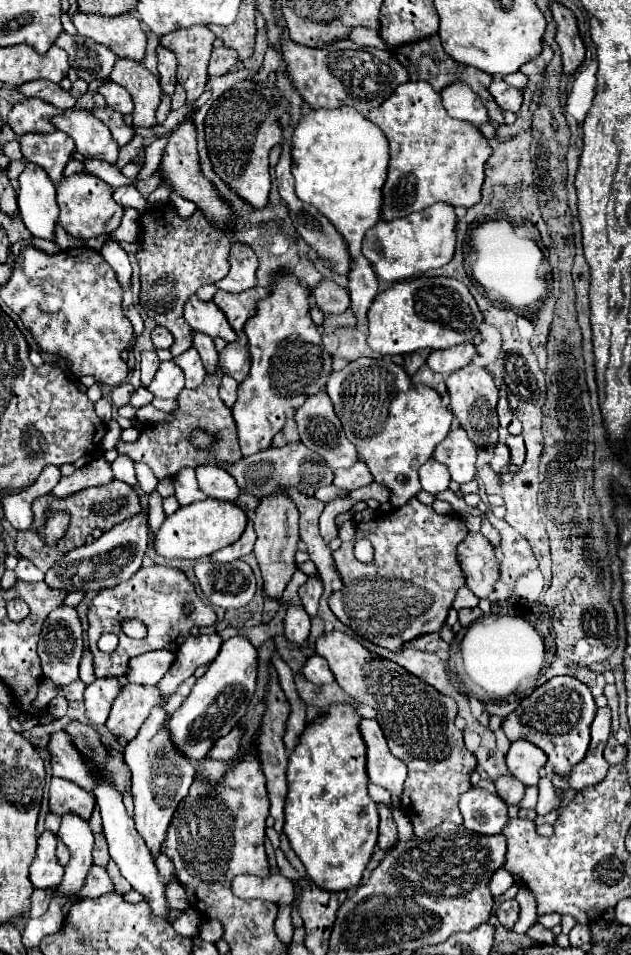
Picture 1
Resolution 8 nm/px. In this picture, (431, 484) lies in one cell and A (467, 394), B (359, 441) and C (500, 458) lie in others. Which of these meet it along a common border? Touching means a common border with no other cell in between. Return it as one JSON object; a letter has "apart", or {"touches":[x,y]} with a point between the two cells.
{"A":"apart","B":{"touches":[418,472]},"C":"apart"}

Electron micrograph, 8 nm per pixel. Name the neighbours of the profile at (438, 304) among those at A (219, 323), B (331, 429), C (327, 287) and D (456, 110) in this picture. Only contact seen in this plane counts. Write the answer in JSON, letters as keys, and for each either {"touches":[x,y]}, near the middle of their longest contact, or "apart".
{"A":"apart","B":"apart","C":"apart","D":"apart"}

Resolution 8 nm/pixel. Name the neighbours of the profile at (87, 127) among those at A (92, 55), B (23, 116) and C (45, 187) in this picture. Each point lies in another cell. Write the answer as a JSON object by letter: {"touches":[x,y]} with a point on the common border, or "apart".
{"A":"apart","B":{"touches":[52,121]},"C":"apart"}

